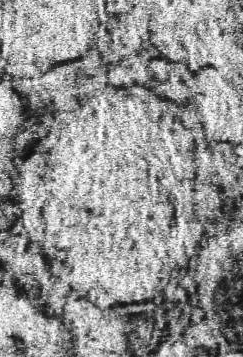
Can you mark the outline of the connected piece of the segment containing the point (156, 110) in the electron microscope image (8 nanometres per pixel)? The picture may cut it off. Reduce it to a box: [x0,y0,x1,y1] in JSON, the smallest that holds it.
[21,86,204,310]

